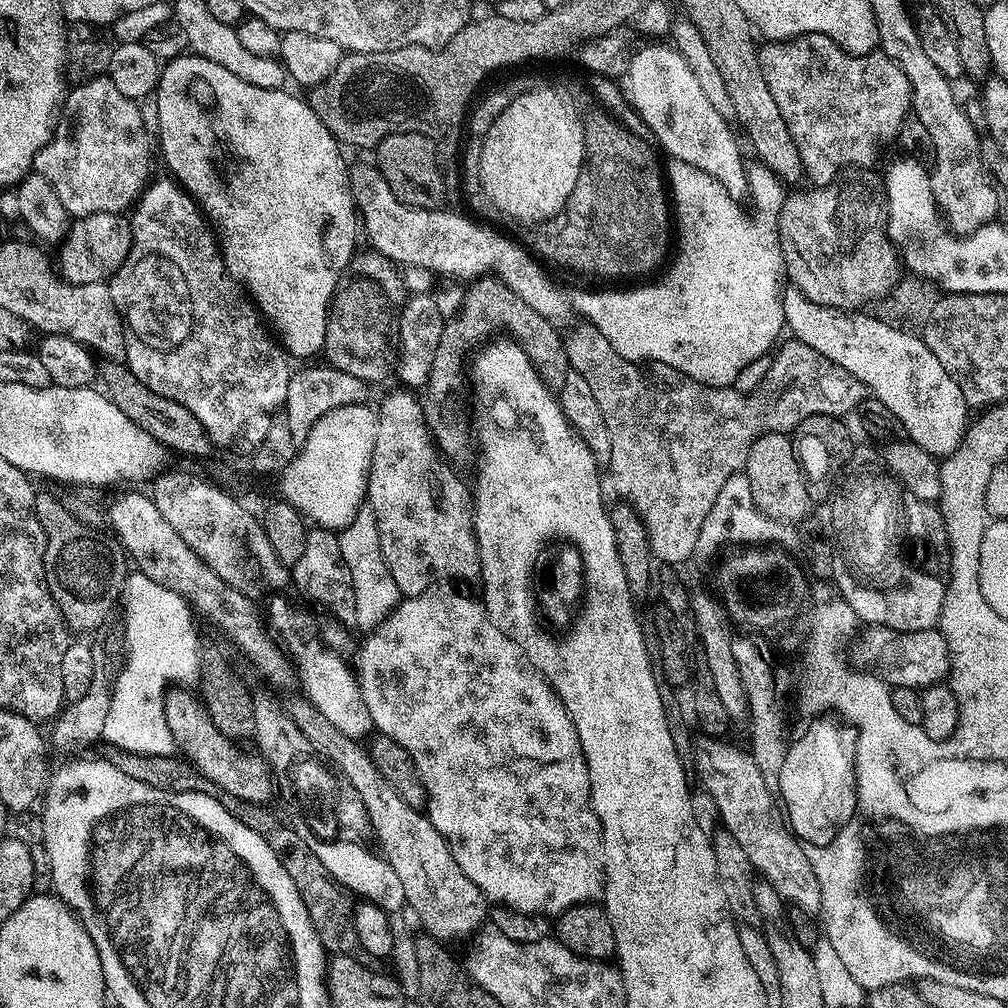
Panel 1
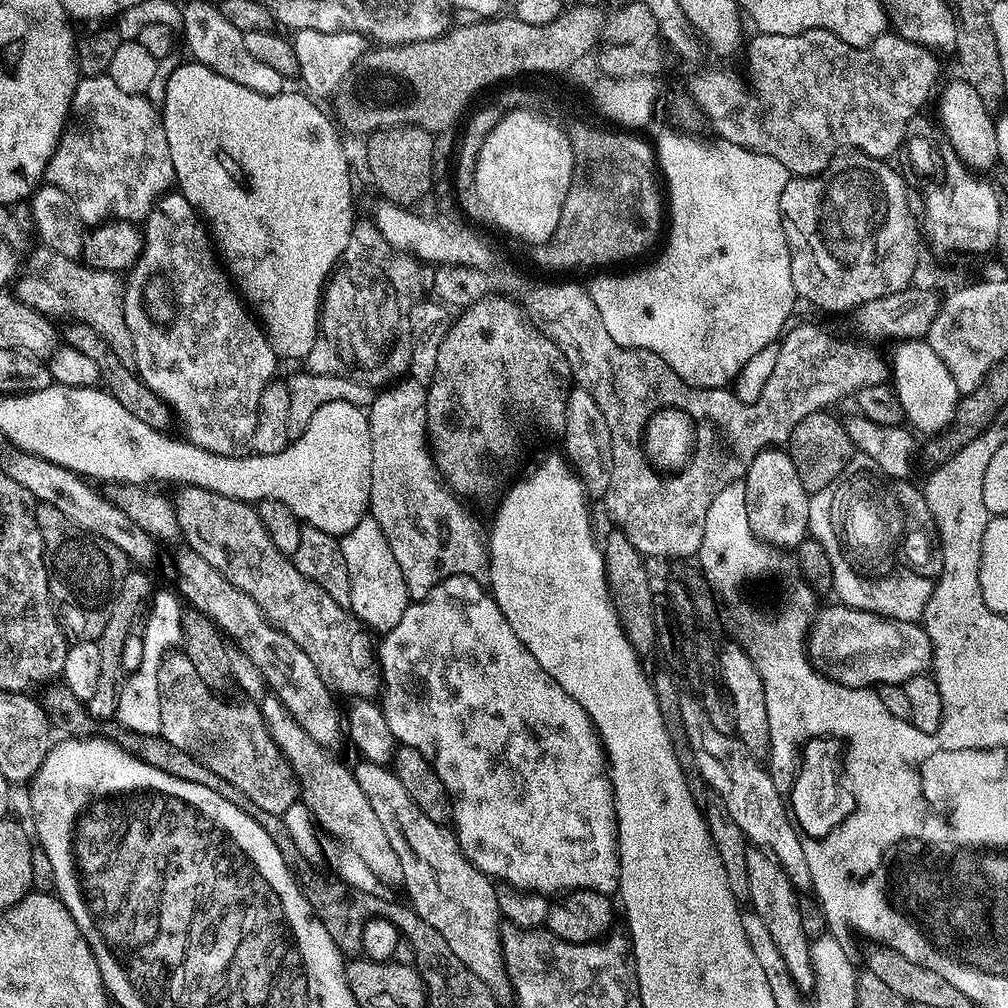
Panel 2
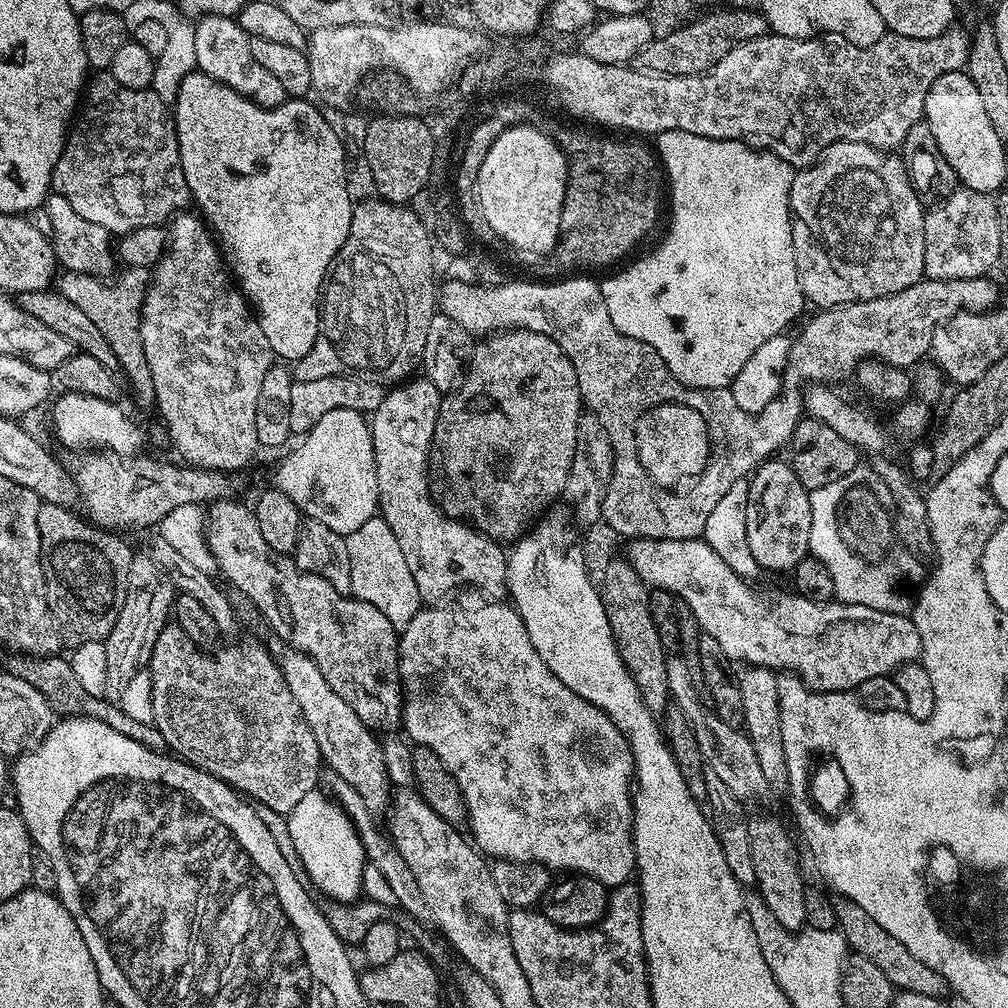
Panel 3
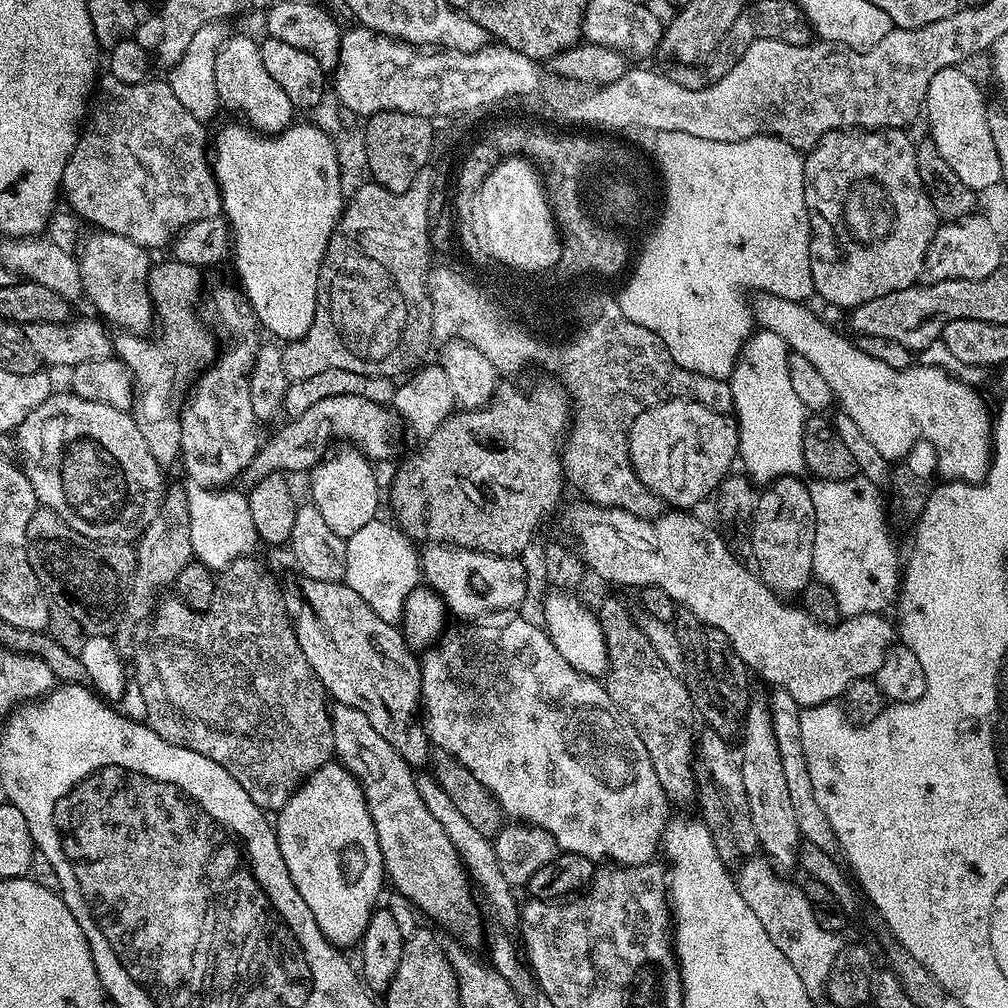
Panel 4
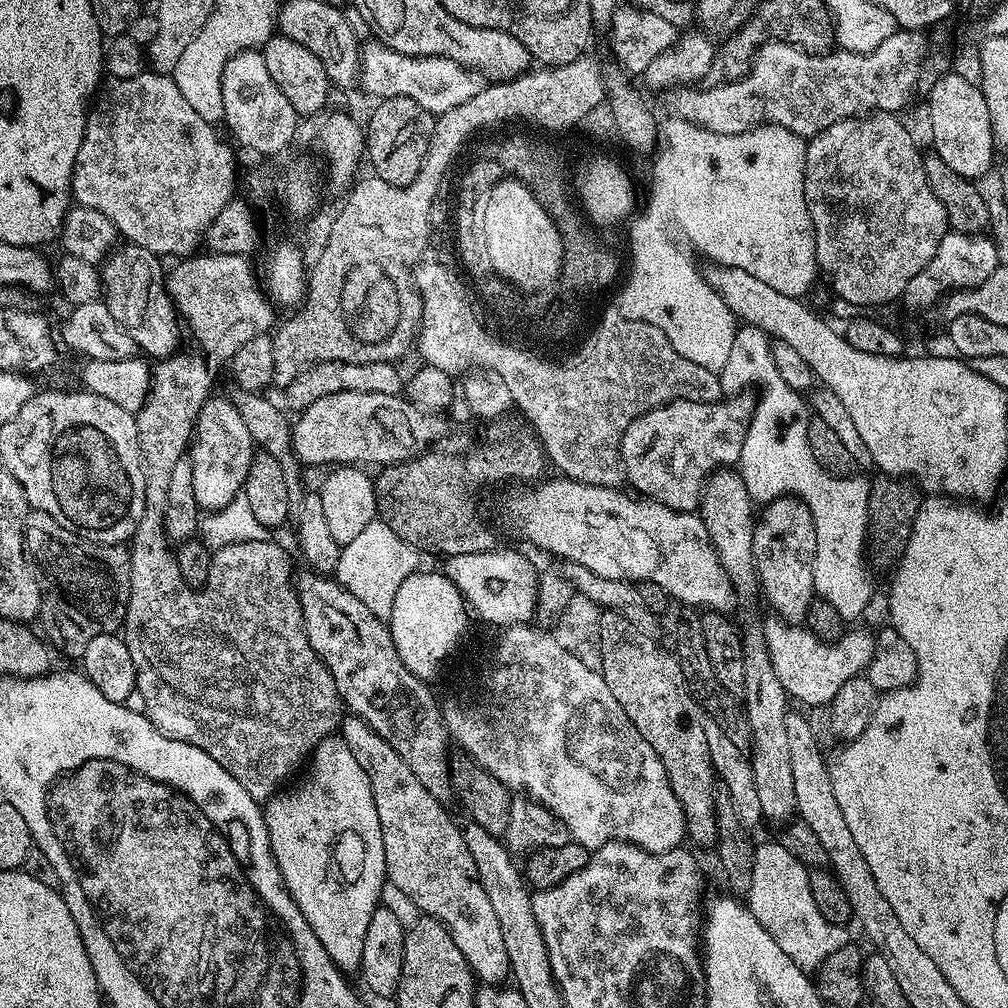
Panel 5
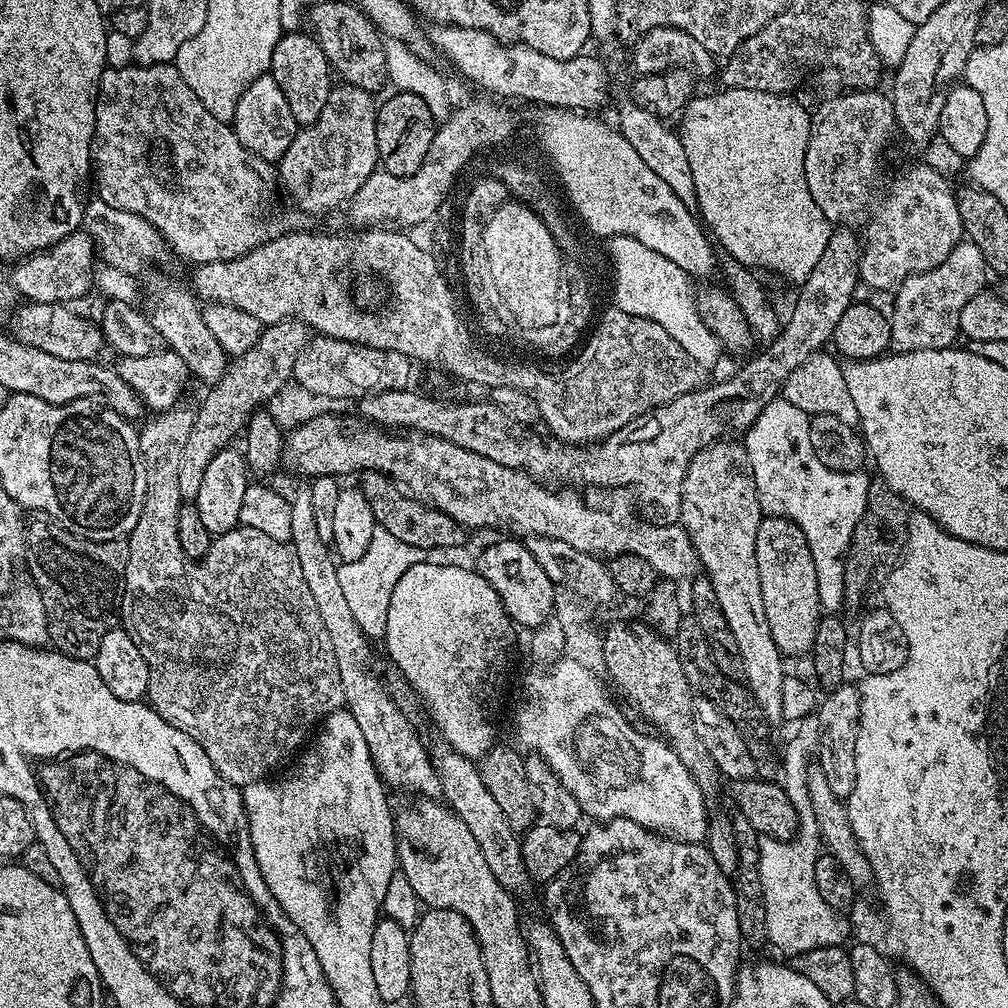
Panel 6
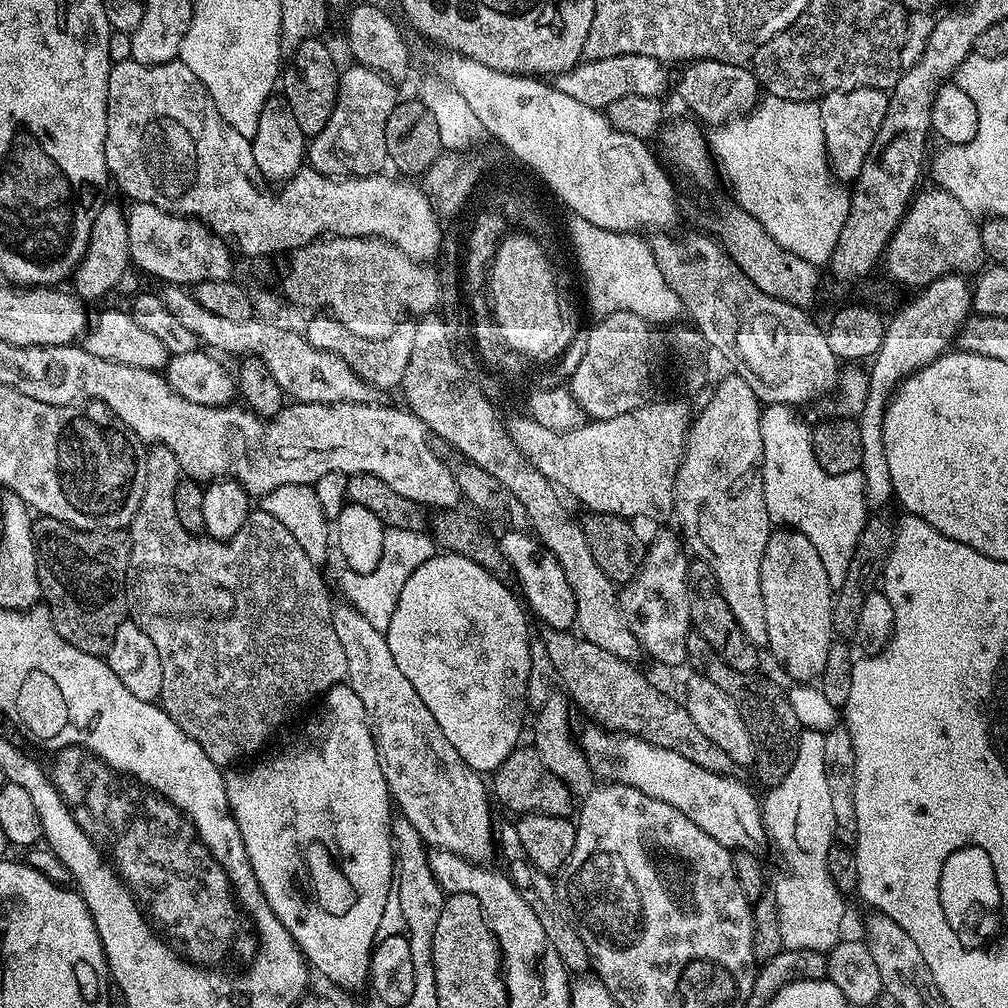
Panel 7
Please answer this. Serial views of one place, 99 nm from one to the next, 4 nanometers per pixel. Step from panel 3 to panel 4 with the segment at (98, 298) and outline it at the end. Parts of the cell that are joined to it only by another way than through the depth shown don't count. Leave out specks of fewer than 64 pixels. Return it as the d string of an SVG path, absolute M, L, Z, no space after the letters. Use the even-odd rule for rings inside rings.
M167 258L161 264L153 263L148 270L148 293L152 299L155 319L158 324L160 320L164 327L164 340L155 344L152 340L144 340L148 338L143 335L125 330L114 340L114 355L130 370L132 387L138 393L134 400L136 425L138 430L142 430L142 438L146 438L146 446L150 446L150 454L154 454L162 466L180 460L182 393L197 375L201 367L200 360L212 362L218 356L215 342L204 333L203 326L192 313L192 303L200 292L200 274L199 267L186 265L173 258Z

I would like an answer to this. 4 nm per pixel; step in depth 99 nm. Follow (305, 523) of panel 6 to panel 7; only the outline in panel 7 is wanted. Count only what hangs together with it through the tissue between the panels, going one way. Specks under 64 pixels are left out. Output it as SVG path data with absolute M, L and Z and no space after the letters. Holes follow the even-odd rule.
M347 602L337 603L333 607L332 621L334 632L338 634L338 642L342 642L342 650L346 650L346 683L354 690L354 694L358 694L358 699L366 709L366 722L376 742L379 765L383 767L389 795L401 817L414 826L427 847L458 854L459 857L466 857L477 864L487 863L487 859L496 852L487 783L482 782L483 777L479 773L466 766L459 757L458 750L447 741L434 714L427 709L422 698L418 698L418 690L410 686L410 678L406 678L406 674L398 670L394 654L390 654L387 635L374 630L374 626L370 626L370 622L366 622L366 618L362 618L362 614L358 614L358 610L354 610Z

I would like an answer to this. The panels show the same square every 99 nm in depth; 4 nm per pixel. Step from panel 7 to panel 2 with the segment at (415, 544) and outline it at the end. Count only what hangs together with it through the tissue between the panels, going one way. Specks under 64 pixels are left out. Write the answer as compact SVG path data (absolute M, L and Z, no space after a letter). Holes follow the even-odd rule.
M365 514L354 530L339 537L339 542L342 558L346 558L346 570L350 574L352 615L357 616L361 624L373 633L394 630L402 614L406 614L410 597L402 570L398 570L398 562L394 562L394 550L390 550L390 542L386 542L386 534L382 534L382 526L378 526L371 514Z

